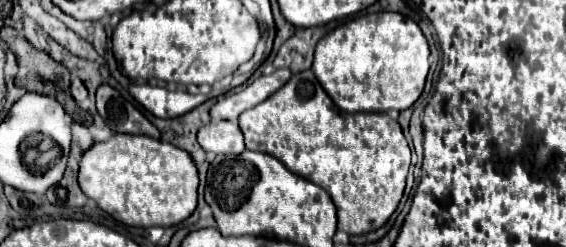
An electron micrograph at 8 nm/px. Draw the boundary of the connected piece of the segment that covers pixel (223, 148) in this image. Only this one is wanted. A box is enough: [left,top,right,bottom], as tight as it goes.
[197,122,245,154]

